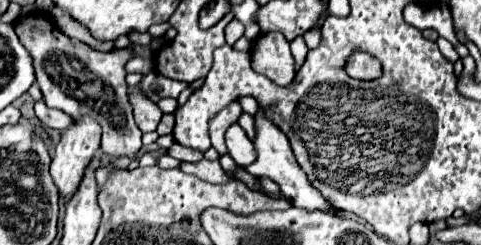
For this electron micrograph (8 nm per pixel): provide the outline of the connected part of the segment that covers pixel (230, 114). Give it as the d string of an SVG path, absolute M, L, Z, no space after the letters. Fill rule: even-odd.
M229 104L227 108L223 108L221 114L217 114L215 120L211 120L211 142L219 155L228 153L228 150L225 150L225 130L239 120L241 112L243 108L239 104Z

